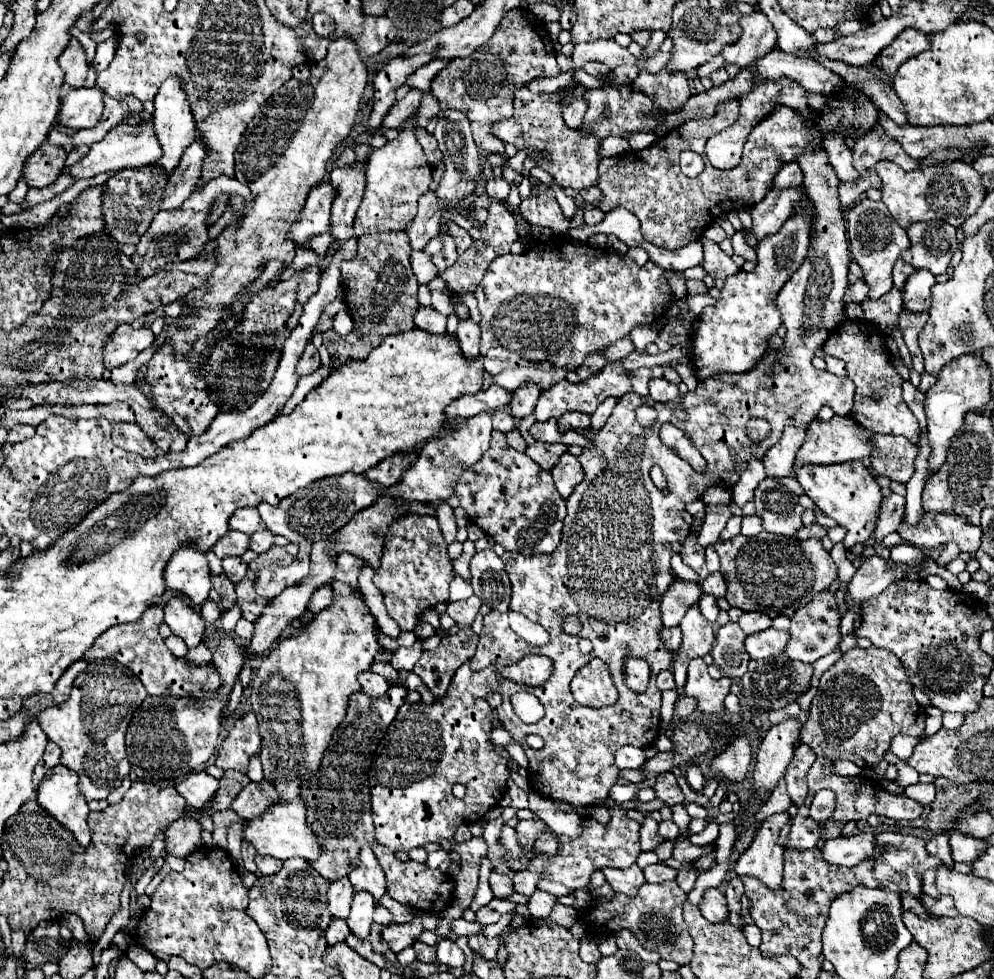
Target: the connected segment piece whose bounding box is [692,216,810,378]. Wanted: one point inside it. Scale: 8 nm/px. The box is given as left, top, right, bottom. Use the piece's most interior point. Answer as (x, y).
(731, 337)

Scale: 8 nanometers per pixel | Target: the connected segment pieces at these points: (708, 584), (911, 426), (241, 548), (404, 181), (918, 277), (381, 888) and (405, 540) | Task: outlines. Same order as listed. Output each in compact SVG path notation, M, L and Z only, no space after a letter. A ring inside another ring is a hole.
M720 572L710 574L710 576L702 582L702 586L704 586L704 592L710 594L710 596L714 596L714 598L726 594L726 582L724 582L724 578L722 578Z
M846 320L846 322L842 322L828 336L824 352L846 362L848 378L856 384L852 418L860 426L864 426L866 430L872 430L872 432L880 432L880 434L902 434L908 440L916 442L920 428L918 428L916 416L912 414L912 410L908 408L908 404L902 398L904 378L892 366L890 354L886 350L882 334L870 322L866 322L866 320ZM872 394L880 394L880 398L874 400Z
M228 532L224 538L220 538L212 552L218 556L218 558L226 558L226 556L242 556L244 552L248 550L248 536L246 534L240 534L240 532Z
M426 92L418 108L418 120L408 122L406 128L400 130L398 138L388 142L384 148L372 150L368 158L368 168L366 168L366 194L362 198L362 204L360 204L360 210L356 212L356 222L354 222L356 238L360 234L404 232L408 224L414 220L418 210L418 198L430 188L430 182L432 182L432 168L428 166L426 154L414 136L414 126L418 124L424 128L428 118L436 116L438 110L440 110L438 100L430 92Z
M916 270L908 278L908 282L906 282L904 290L902 290L904 308L908 308L912 312L916 312L916 310L918 312L928 310L930 304L932 304L930 290L932 290L934 284L936 284L936 276L932 272L928 272L928 270Z
M364 846L358 854L360 864L358 868L350 870L348 878L354 886L354 890L366 890L376 898L376 904L380 900L380 896L386 892L386 880L384 880L384 870L380 868L374 852L370 846Z
M404 514L404 518L396 518L388 528L374 584L382 590L386 610L398 622L402 632L414 630L420 610L448 600L448 586L454 580L454 568L446 546L448 544L444 542L434 516Z

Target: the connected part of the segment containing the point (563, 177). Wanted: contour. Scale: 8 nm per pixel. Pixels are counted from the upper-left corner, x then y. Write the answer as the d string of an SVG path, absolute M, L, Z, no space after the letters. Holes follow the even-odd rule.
M528 88L516 90L514 98L514 114L508 120L496 122L492 126L492 134L506 144L514 144L516 150L528 148L530 156L538 160L538 164L554 176L554 180L562 188L584 190L596 186L598 182L598 162L600 162L600 138L596 134L586 134L582 130L570 130L562 120L560 96L556 94L532 94ZM532 150L546 150L550 162L542 162Z

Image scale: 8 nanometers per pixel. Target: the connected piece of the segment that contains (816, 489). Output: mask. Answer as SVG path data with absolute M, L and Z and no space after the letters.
M860 460L832 464L832 466L802 466L796 468L794 476L804 492L814 500L814 504L822 510L824 516L832 518L836 524L846 528L844 546L850 550L858 542L866 542L874 532L876 512L882 502L882 492L872 478L872 474L864 468Z

